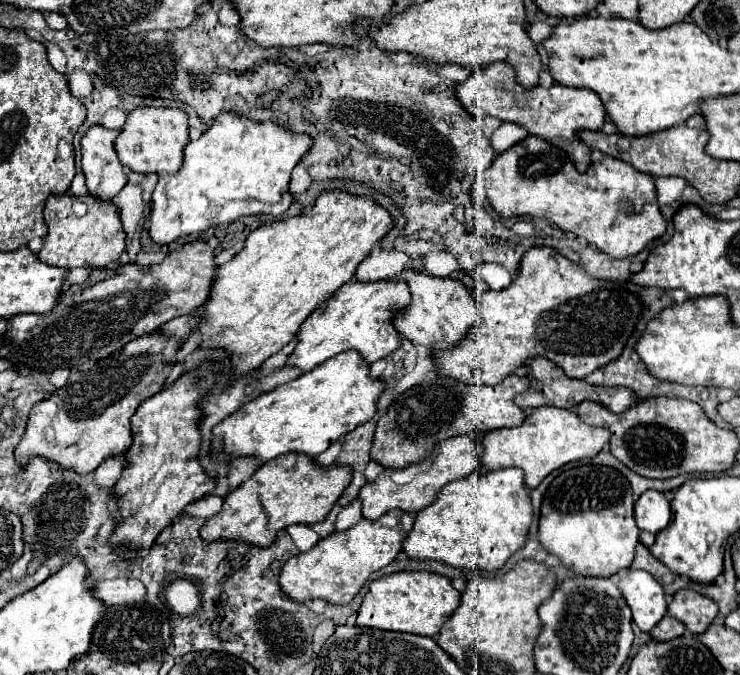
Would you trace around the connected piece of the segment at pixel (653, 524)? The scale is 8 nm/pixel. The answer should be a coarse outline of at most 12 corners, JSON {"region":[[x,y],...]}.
{"region":[[649,489],[635,501],[641,531],[659,533],[671,519],[663,493]]}

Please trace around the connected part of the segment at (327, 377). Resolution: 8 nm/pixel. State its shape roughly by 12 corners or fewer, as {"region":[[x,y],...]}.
{"region":[[357,351],[217,423],[231,459],[317,457],[375,415]]}

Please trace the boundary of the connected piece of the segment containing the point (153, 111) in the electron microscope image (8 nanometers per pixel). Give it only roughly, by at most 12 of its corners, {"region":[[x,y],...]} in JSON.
{"region":[[137,107],[115,151],[137,173],[179,171],[187,113]]}

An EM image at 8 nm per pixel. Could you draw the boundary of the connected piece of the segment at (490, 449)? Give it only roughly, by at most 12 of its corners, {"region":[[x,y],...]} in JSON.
{"region":[[533,409],[481,435],[487,469],[519,467],[529,489],[611,433],[575,411]]}

